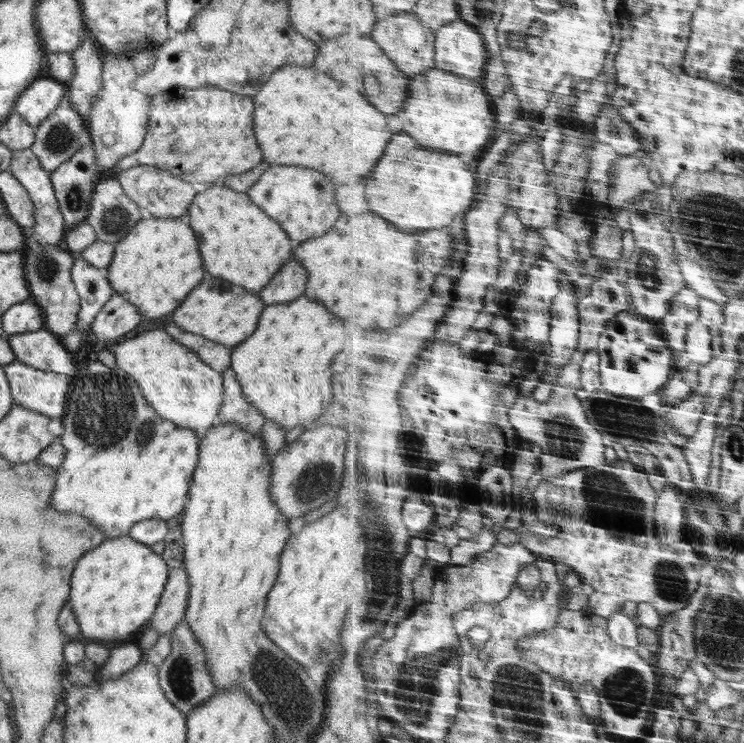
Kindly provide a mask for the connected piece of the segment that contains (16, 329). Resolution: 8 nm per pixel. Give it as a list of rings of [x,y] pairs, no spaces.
[[[33,301],[13,305],[1,315],[5,336],[36,332],[44,328],[45,318],[42,310]]]

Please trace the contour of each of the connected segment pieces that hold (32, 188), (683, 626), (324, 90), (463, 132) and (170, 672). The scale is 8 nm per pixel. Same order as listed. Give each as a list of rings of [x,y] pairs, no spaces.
[[[31,149],[13,151],[9,171],[20,182],[20,185],[26,189],[34,204],[35,226],[26,231],[27,239],[36,242],[36,244],[59,246],[60,242],[64,240],[68,229],[65,226],[63,214],[59,210],[58,200],[56,199],[55,190],[50,179],[51,174],[42,168],[38,157]]]
[[[707,583],[700,584],[686,608],[663,616],[661,631],[662,648],[659,653],[660,672],[670,672],[676,680],[682,680],[692,660],[698,657],[696,648],[697,618],[704,608],[704,597],[708,594]]]
[[[287,64],[276,70],[276,72],[273,72],[270,78],[264,83],[264,86],[262,86],[262,90],[254,96],[253,131],[262,151],[263,160],[269,162],[270,165],[298,166],[318,170],[318,173],[326,175],[334,185],[342,185],[344,178],[364,178],[370,172],[374,172],[374,168],[378,166],[380,158],[386,154],[386,150],[389,148],[388,144],[393,141],[396,132],[392,132],[392,129],[388,127],[388,114],[382,112],[377,106],[370,104],[366,100],[366,95],[362,94],[363,90],[360,90],[360,85],[354,86],[354,88],[358,88],[358,90],[352,90],[352,85],[342,84],[332,77],[326,76],[323,72],[318,72],[314,65],[298,66],[297,64]]]
[[[433,68],[424,74],[412,78],[410,87],[410,98],[406,101],[405,107],[395,115],[404,123],[402,131],[411,134],[420,144],[426,148],[436,148],[436,150],[448,150],[454,154],[468,154],[468,158],[475,154],[481,154],[487,150],[486,144],[490,142],[492,135],[498,134],[498,121],[494,99],[485,89],[484,85],[475,80],[470,80],[465,76],[458,76],[453,72]]]
[[[185,620],[176,625],[170,637],[170,655],[157,668],[159,684],[167,700],[176,706],[176,709],[187,718],[192,713],[192,709],[214,697],[217,689],[214,687],[212,675],[210,675],[210,670],[208,670],[208,665],[206,665],[206,651],[196,640],[193,630],[187,625]]]

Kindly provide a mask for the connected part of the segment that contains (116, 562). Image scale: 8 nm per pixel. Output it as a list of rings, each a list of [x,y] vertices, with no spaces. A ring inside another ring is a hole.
[[[129,535],[118,538],[104,539],[94,550],[86,552],[71,576],[69,603],[81,630],[81,640],[124,640],[134,634],[138,628],[142,628],[156,610],[156,604],[160,600],[165,589],[169,572],[169,566],[163,561],[161,555],[154,553],[150,546],[136,542]]]

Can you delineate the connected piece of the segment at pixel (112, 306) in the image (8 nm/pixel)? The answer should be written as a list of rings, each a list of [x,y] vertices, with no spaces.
[[[114,292],[110,301],[95,316],[91,328],[98,342],[108,342],[112,347],[119,342],[120,336],[138,328],[142,320],[144,318],[138,309]]]

